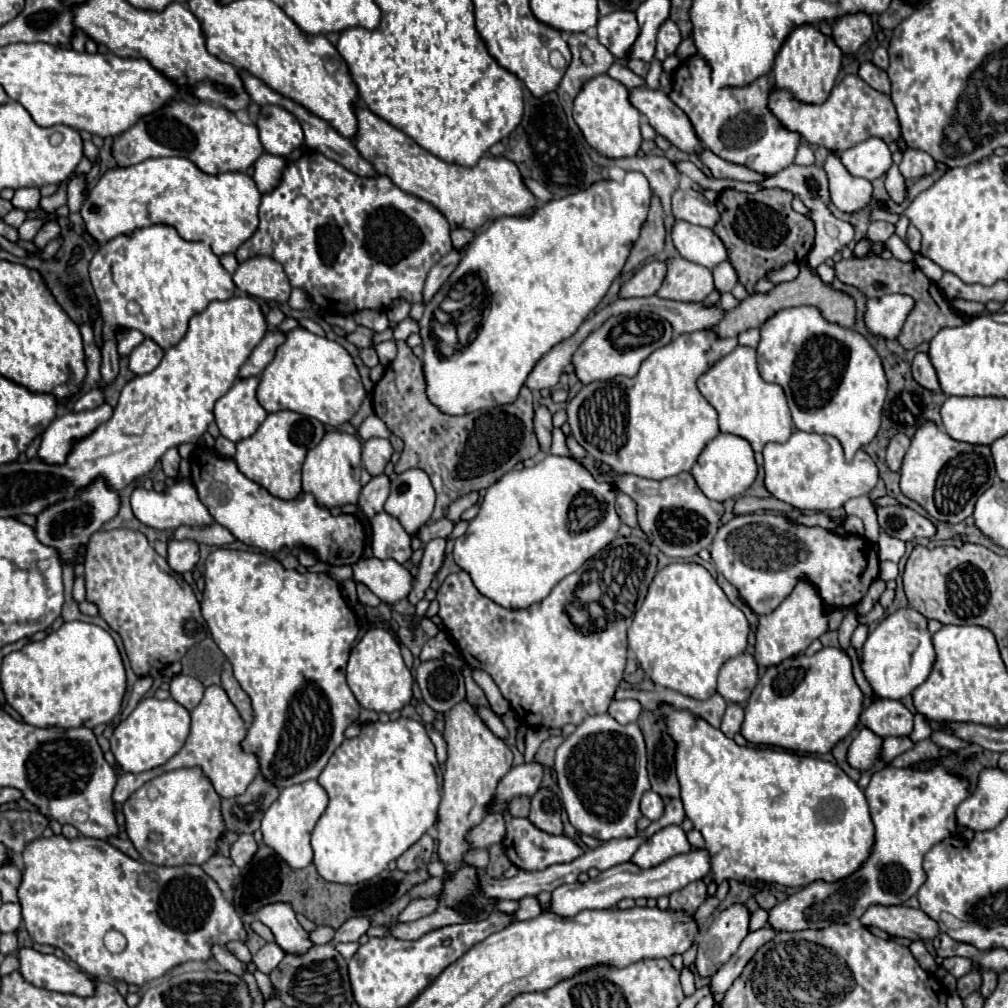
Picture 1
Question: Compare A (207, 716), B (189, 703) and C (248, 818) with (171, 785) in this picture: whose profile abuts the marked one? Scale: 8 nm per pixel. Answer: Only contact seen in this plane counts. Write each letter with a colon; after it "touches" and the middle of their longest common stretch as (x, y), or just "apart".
A: touches (201, 771)
B: apart
C: touches (222, 815)

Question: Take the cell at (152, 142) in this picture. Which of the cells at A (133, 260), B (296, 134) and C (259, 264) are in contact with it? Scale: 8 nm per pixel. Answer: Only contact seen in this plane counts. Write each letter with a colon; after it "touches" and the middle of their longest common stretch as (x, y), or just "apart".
A: apart
B: touches (259, 137)
C: apart

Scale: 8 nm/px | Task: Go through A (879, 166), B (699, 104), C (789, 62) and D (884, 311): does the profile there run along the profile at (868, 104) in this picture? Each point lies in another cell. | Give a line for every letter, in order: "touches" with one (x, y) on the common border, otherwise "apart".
A: touches (863, 141)
B: touches (779, 119)
C: touches (804, 101)
D: apart

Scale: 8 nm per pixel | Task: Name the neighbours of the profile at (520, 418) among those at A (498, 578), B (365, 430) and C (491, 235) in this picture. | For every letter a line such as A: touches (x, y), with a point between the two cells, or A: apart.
A: touches (500, 477)
B: touches (383, 422)
C: touches (465, 412)

